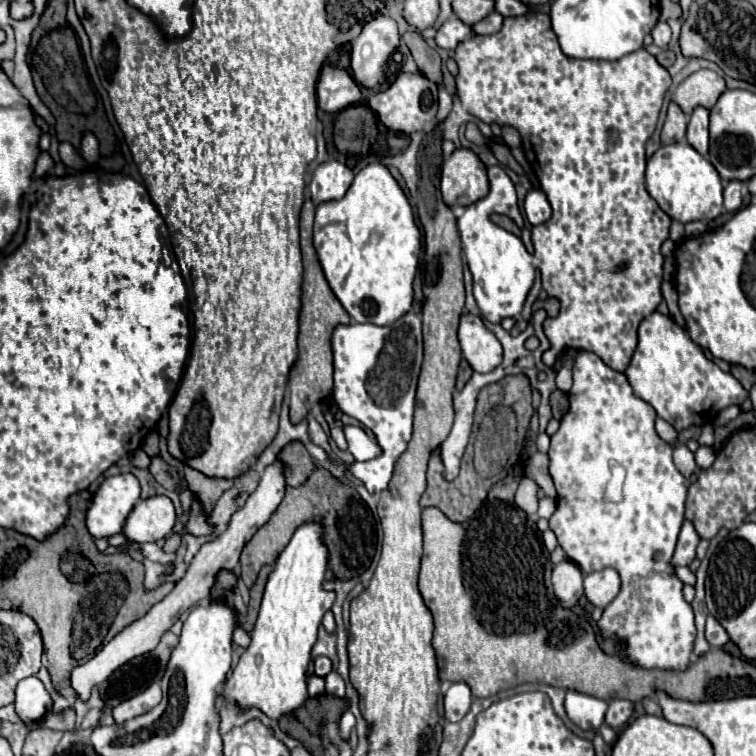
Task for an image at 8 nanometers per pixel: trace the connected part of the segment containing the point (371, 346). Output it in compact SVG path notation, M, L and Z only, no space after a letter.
M409 311L387 327L371 323L339 325L331 343L335 355L333 397L337 407L369 429L381 447L381 455L377 459L365 463L355 461L349 465L349 471L353 477L363 481L369 493L379 495L389 485L395 461L407 449L411 439L415 387L423 359L421 319Z

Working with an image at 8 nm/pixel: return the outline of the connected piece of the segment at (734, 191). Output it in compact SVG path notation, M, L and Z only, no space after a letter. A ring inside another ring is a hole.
M727 181L723 189L723 205L727 211L737 211L741 207L741 181Z

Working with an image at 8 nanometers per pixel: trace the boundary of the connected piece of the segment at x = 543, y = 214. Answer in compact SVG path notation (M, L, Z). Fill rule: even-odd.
M533 187L527 193L523 209L525 209L525 217L527 217L527 221L531 225L541 225L551 217L551 203L549 203L547 195L539 187Z

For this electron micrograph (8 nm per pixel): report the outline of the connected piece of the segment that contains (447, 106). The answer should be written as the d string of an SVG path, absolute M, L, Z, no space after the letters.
M439 87L439 113L437 113L437 127L443 125L445 117L447 117L449 111L451 111L451 105L453 105L451 95L449 95L443 87Z

